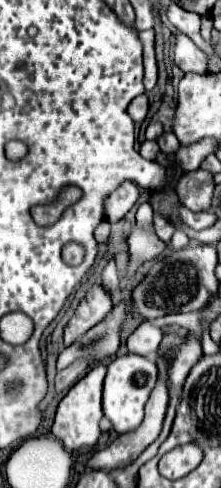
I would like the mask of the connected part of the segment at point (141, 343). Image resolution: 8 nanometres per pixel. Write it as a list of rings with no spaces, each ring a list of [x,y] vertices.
[[[144,321],[126,341],[126,347],[130,353],[136,355],[152,355],[154,351],[158,351],[158,345],[162,341],[162,331],[154,325],[150,325],[148,321]]]

